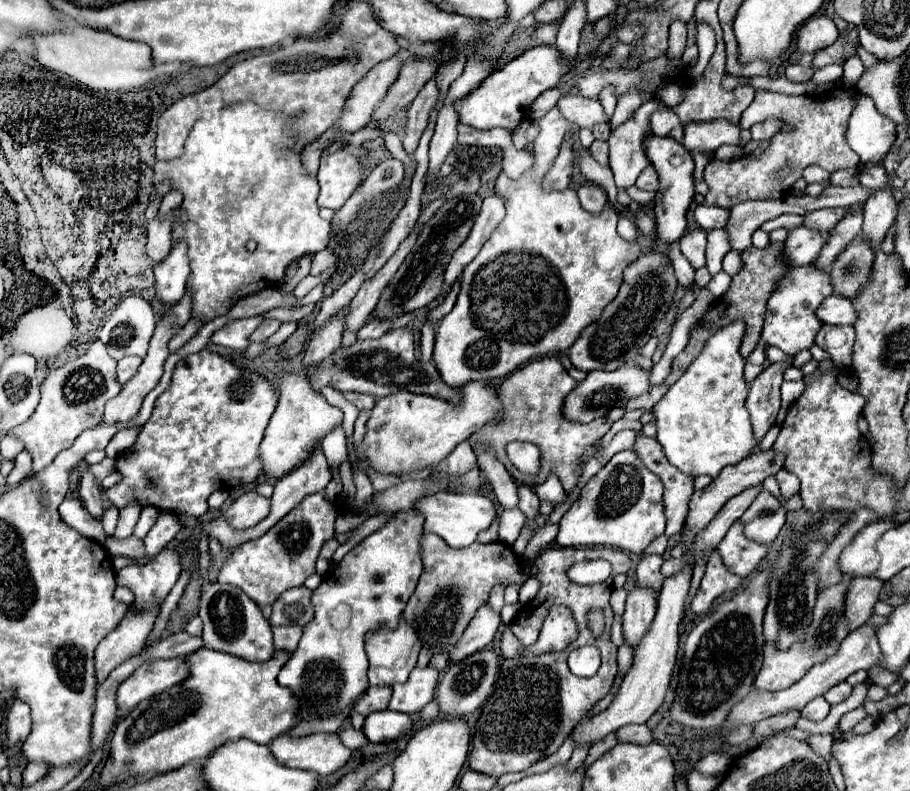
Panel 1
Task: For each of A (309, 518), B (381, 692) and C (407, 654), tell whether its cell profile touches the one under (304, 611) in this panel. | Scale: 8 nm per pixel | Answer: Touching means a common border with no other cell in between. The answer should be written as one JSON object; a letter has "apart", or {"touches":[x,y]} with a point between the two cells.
{"A":{"touches":[286,591]},"B":"apart","C":"apart"}

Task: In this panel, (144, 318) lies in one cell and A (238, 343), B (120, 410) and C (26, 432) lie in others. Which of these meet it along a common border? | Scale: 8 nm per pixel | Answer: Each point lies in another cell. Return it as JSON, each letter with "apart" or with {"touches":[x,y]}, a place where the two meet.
{"A":"apart","B":{"touches":[150,339]},"C":{"touches":[107,350]}}

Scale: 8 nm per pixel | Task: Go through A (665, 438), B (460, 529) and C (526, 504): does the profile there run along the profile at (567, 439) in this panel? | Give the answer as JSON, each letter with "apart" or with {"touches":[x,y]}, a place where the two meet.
{"A":"apart","B":"apart","C":{"touches":[526,484]}}

